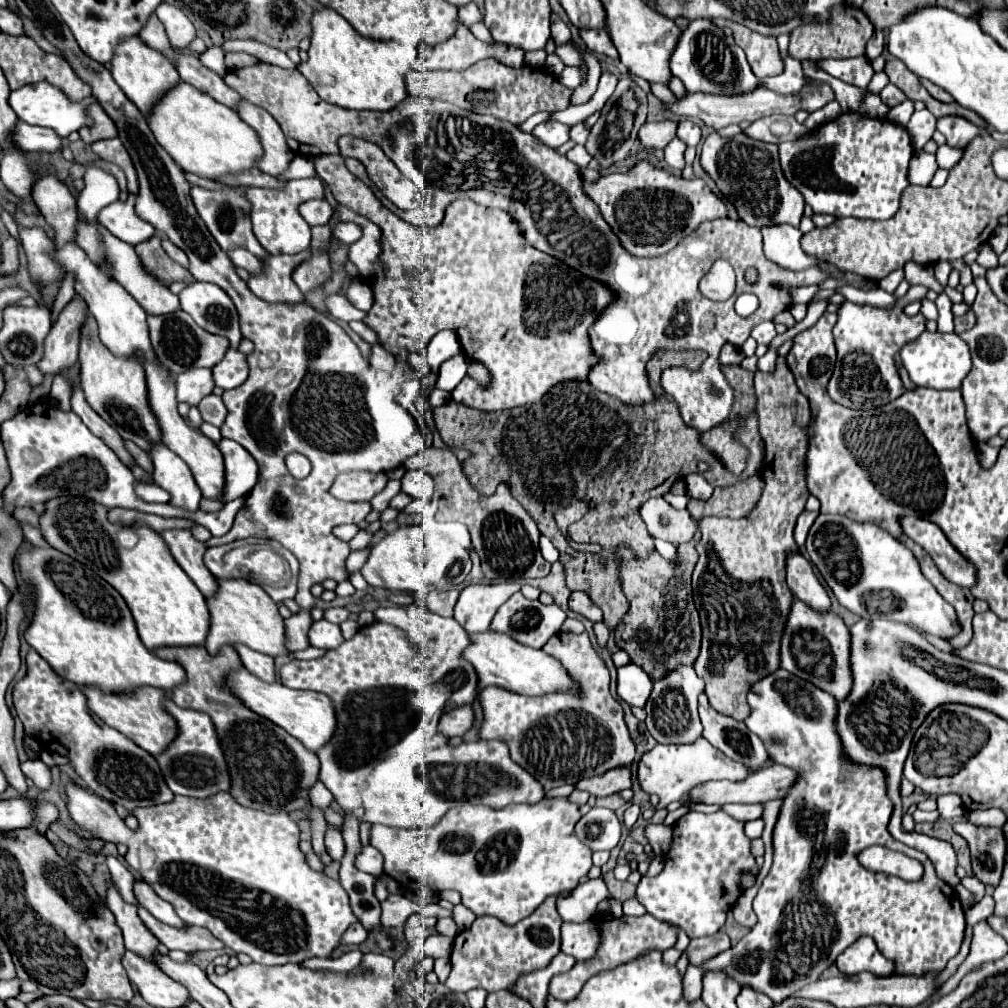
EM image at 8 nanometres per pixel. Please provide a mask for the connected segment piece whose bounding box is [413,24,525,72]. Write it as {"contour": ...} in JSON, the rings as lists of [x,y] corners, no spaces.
{"contour":[[[457,24],[457,30],[451,38],[447,38],[445,42],[441,44],[421,44],[419,46],[419,56],[417,60],[413,62],[413,68],[419,70],[419,72],[425,72],[425,70],[463,70],[483,58],[495,58],[497,62],[505,64],[505,66],[511,66],[511,68],[523,68],[523,56],[525,52],[519,50],[519,48],[513,48],[513,46],[507,46],[500,42],[494,42],[492,44],[485,44],[485,42],[479,42],[471,30],[465,26],[465,24]]]}

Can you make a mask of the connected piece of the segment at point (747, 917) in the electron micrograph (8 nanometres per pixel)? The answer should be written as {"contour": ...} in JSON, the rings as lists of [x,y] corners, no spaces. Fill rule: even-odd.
{"contour":[[[747,890],[747,892],[743,894],[743,898],[739,898],[737,906],[733,908],[733,916],[735,916],[735,920],[737,920],[741,926],[753,928],[755,922],[757,922],[757,916],[755,916],[753,906],[751,906],[755,894],[757,894],[757,890]]]}

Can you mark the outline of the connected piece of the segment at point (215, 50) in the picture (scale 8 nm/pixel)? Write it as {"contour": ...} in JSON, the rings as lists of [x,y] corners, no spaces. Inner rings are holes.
{"contour":[[[213,46],[213,48],[209,48],[205,54],[201,54],[201,62],[203,62],[209,70],[217,72],[221,77],[224,76],[224,58],[225,50],[223,50],[221,46]]]}

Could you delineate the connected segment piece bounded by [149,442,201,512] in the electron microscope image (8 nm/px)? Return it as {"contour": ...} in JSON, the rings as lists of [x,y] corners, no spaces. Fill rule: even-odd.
{"contour":[[[153,444],[149,450],[155,470],[153,470],[153,480],[157,486],[167,490],[171,494],[171,504],[195,512],[199,508],[201,500],[201,490],[195,486],[195,480],[191,478],[189,466],[171,454],[167,446]]]}

